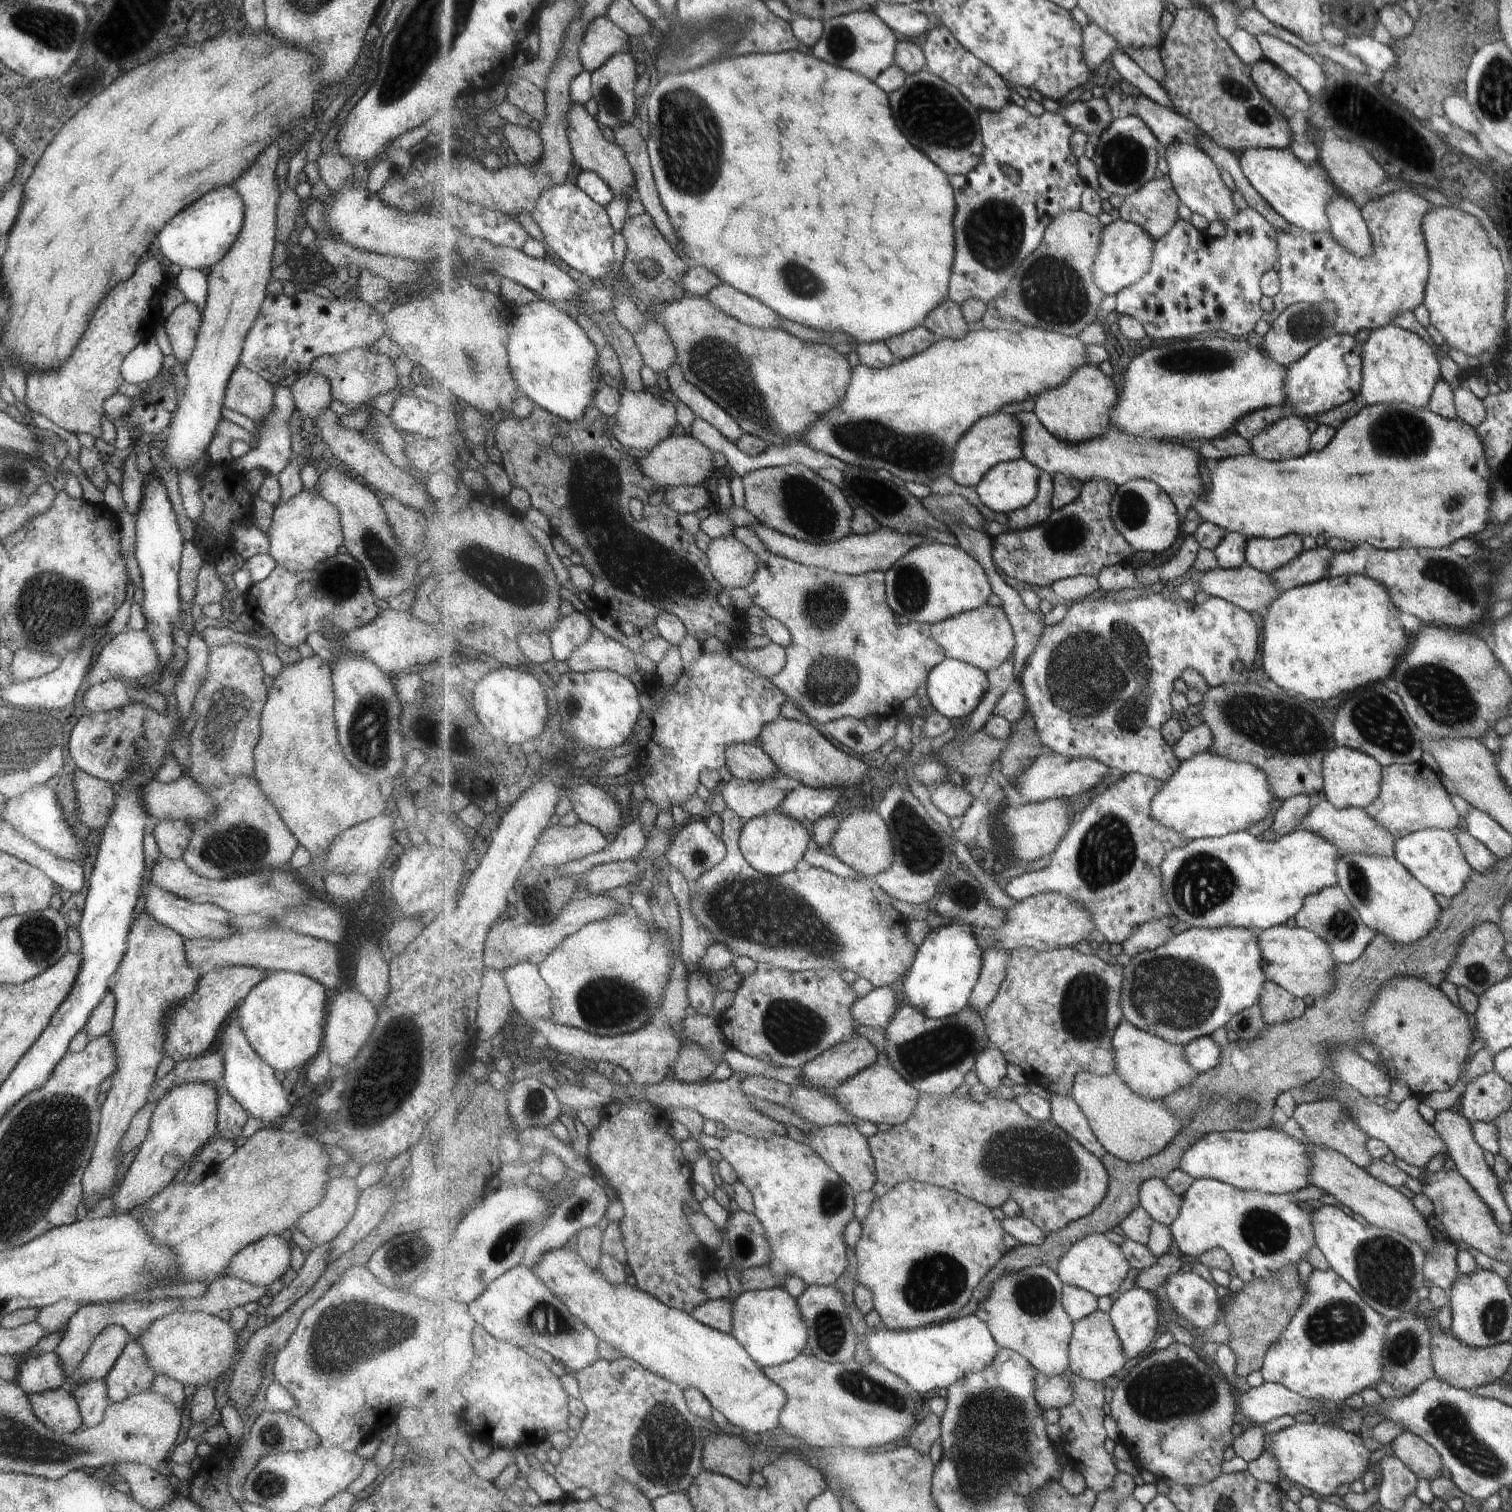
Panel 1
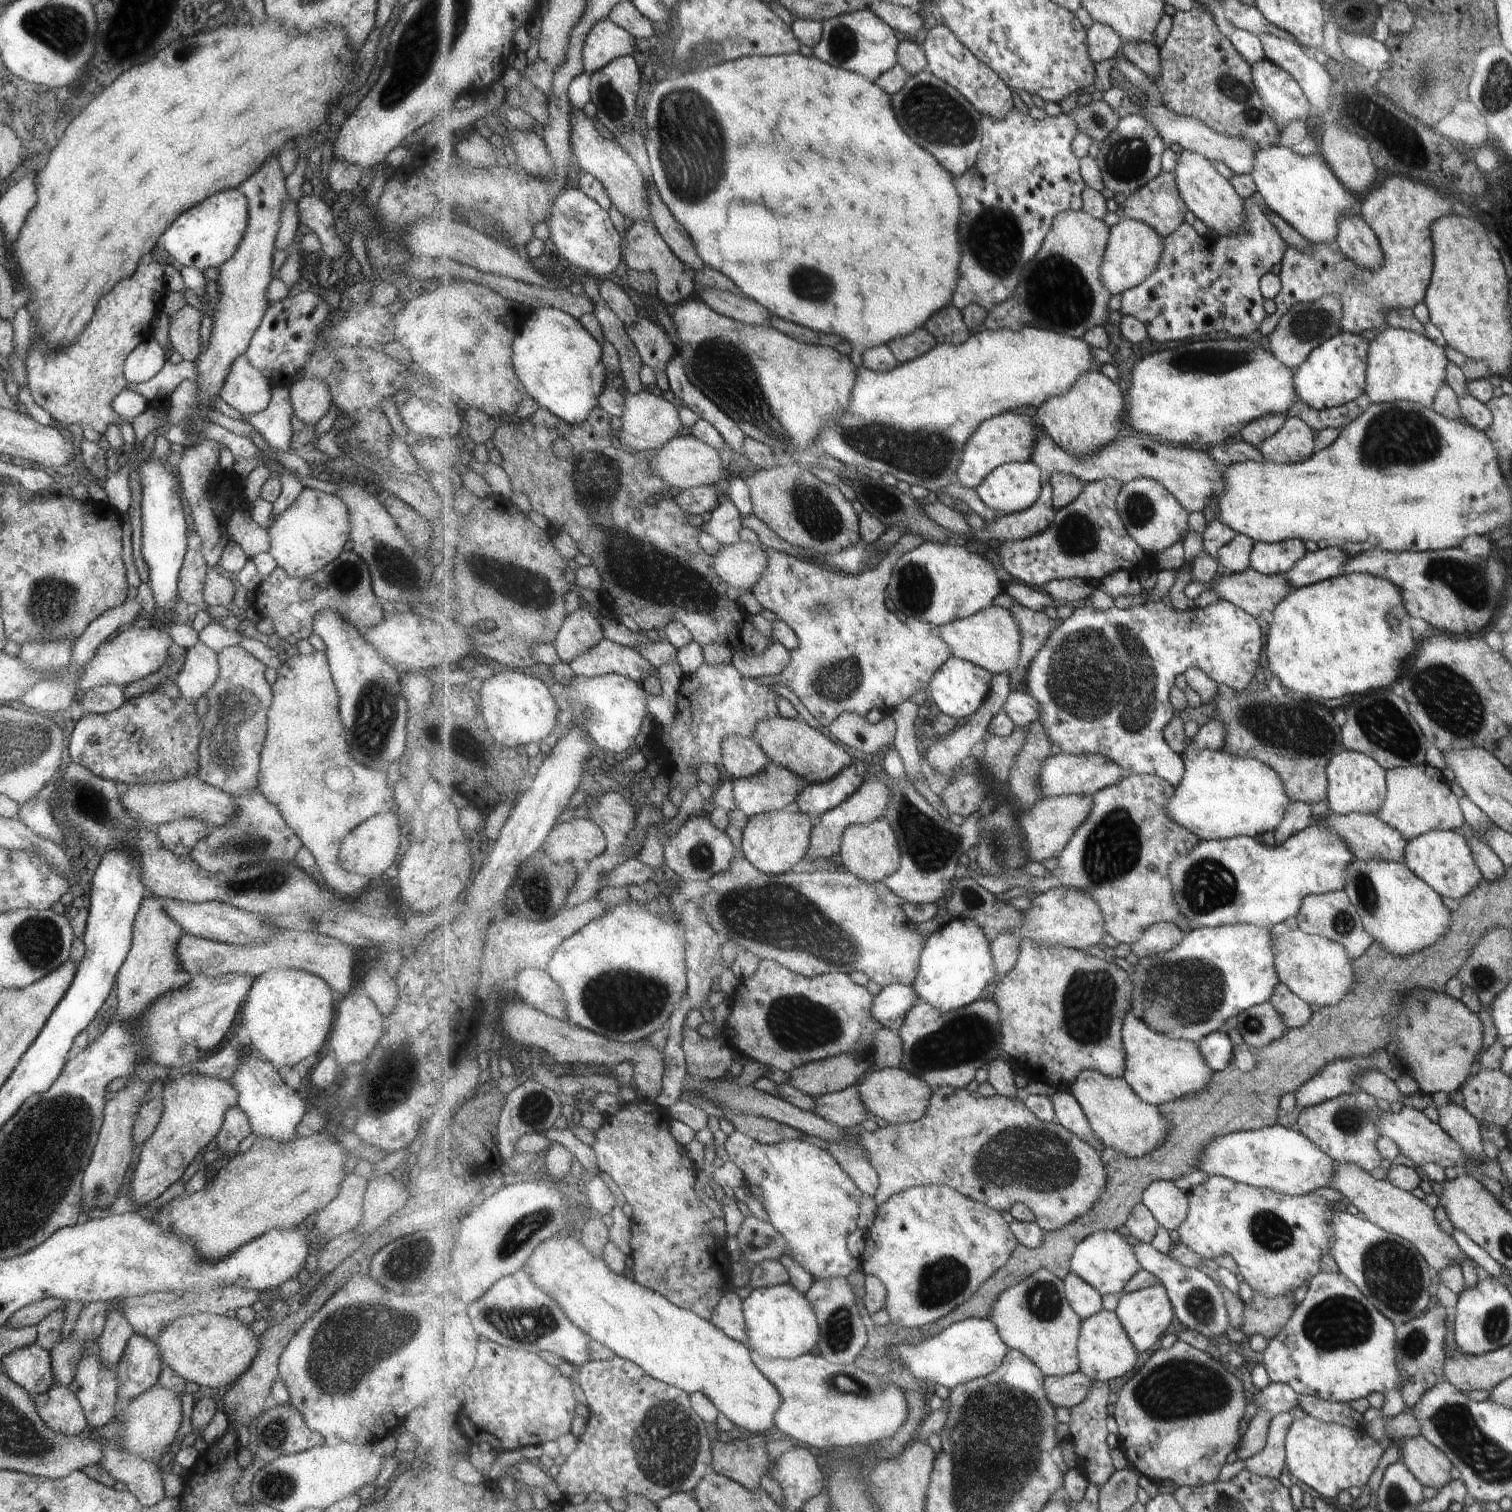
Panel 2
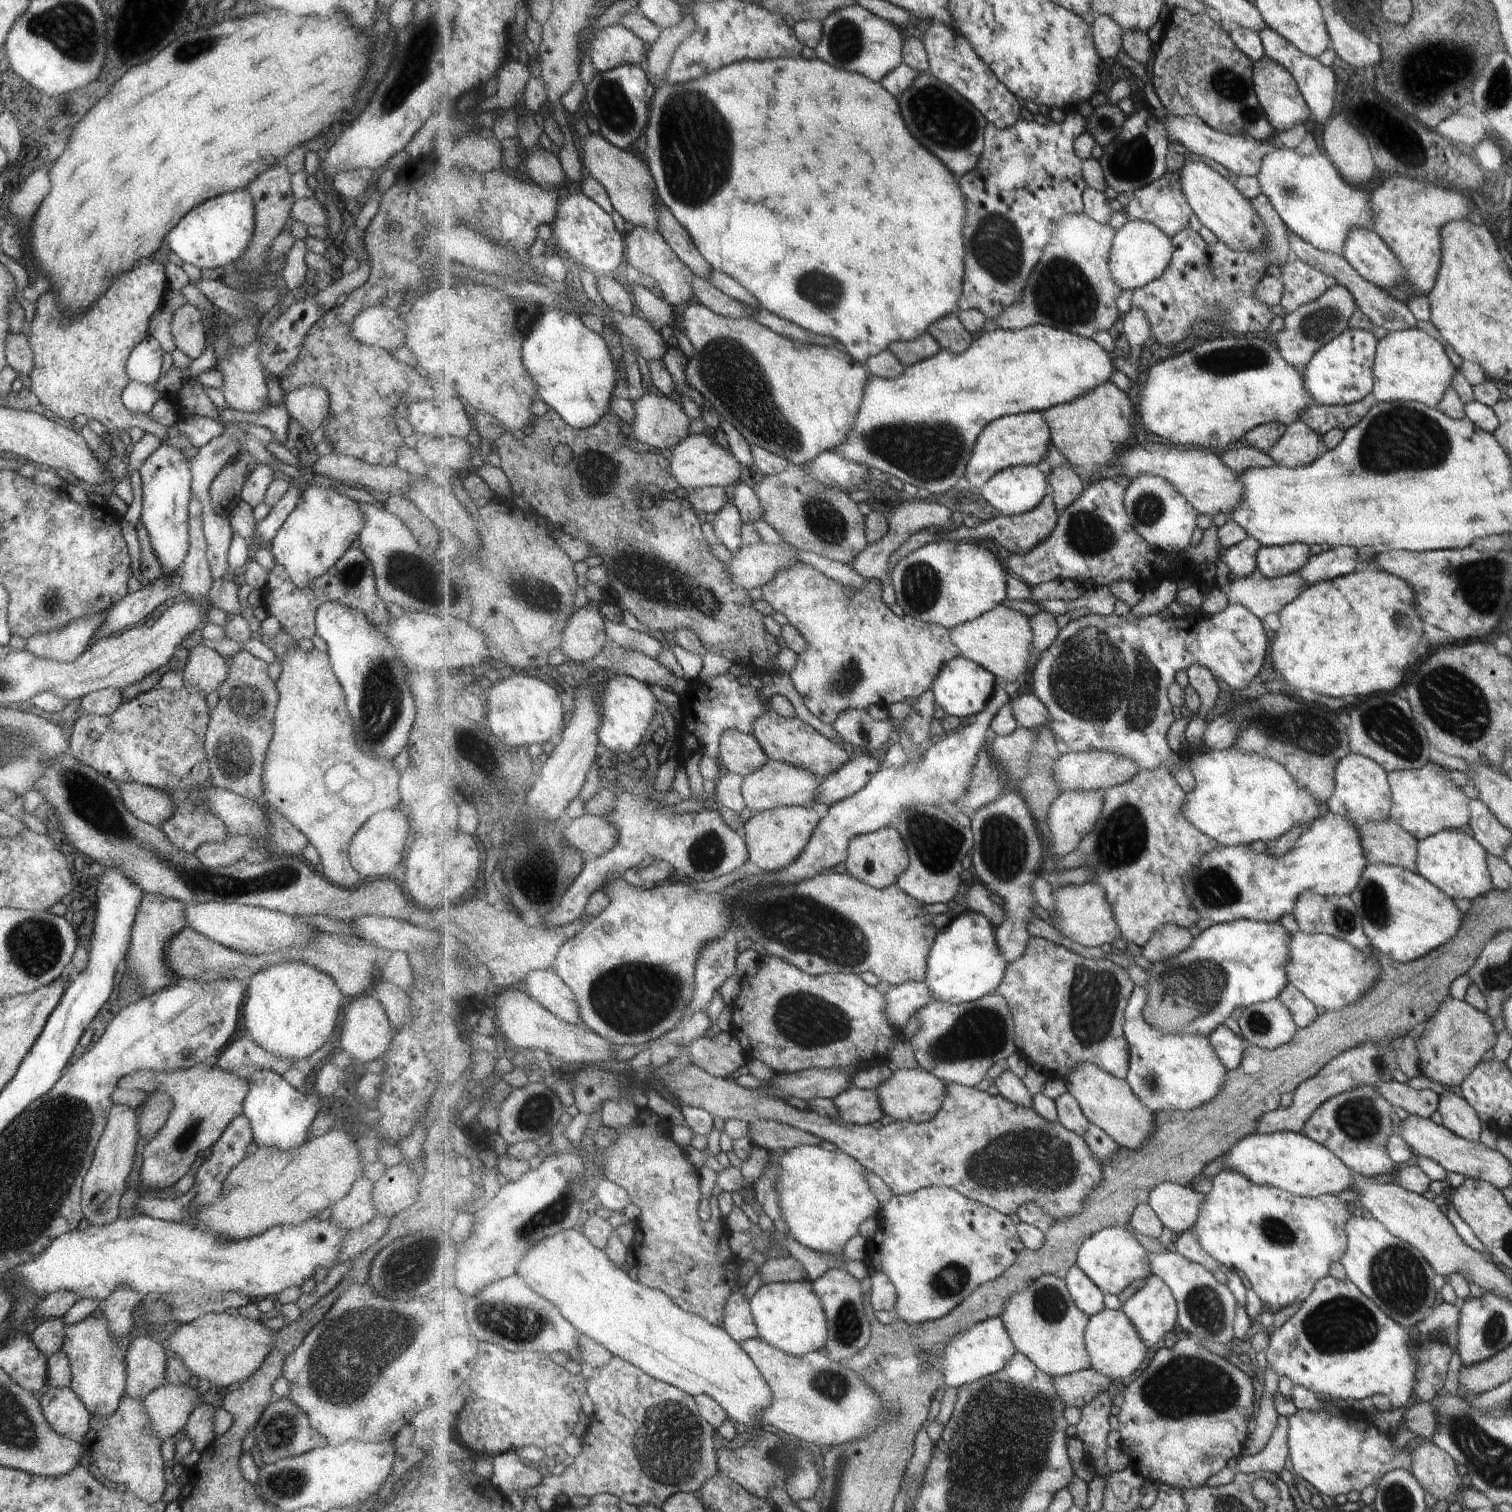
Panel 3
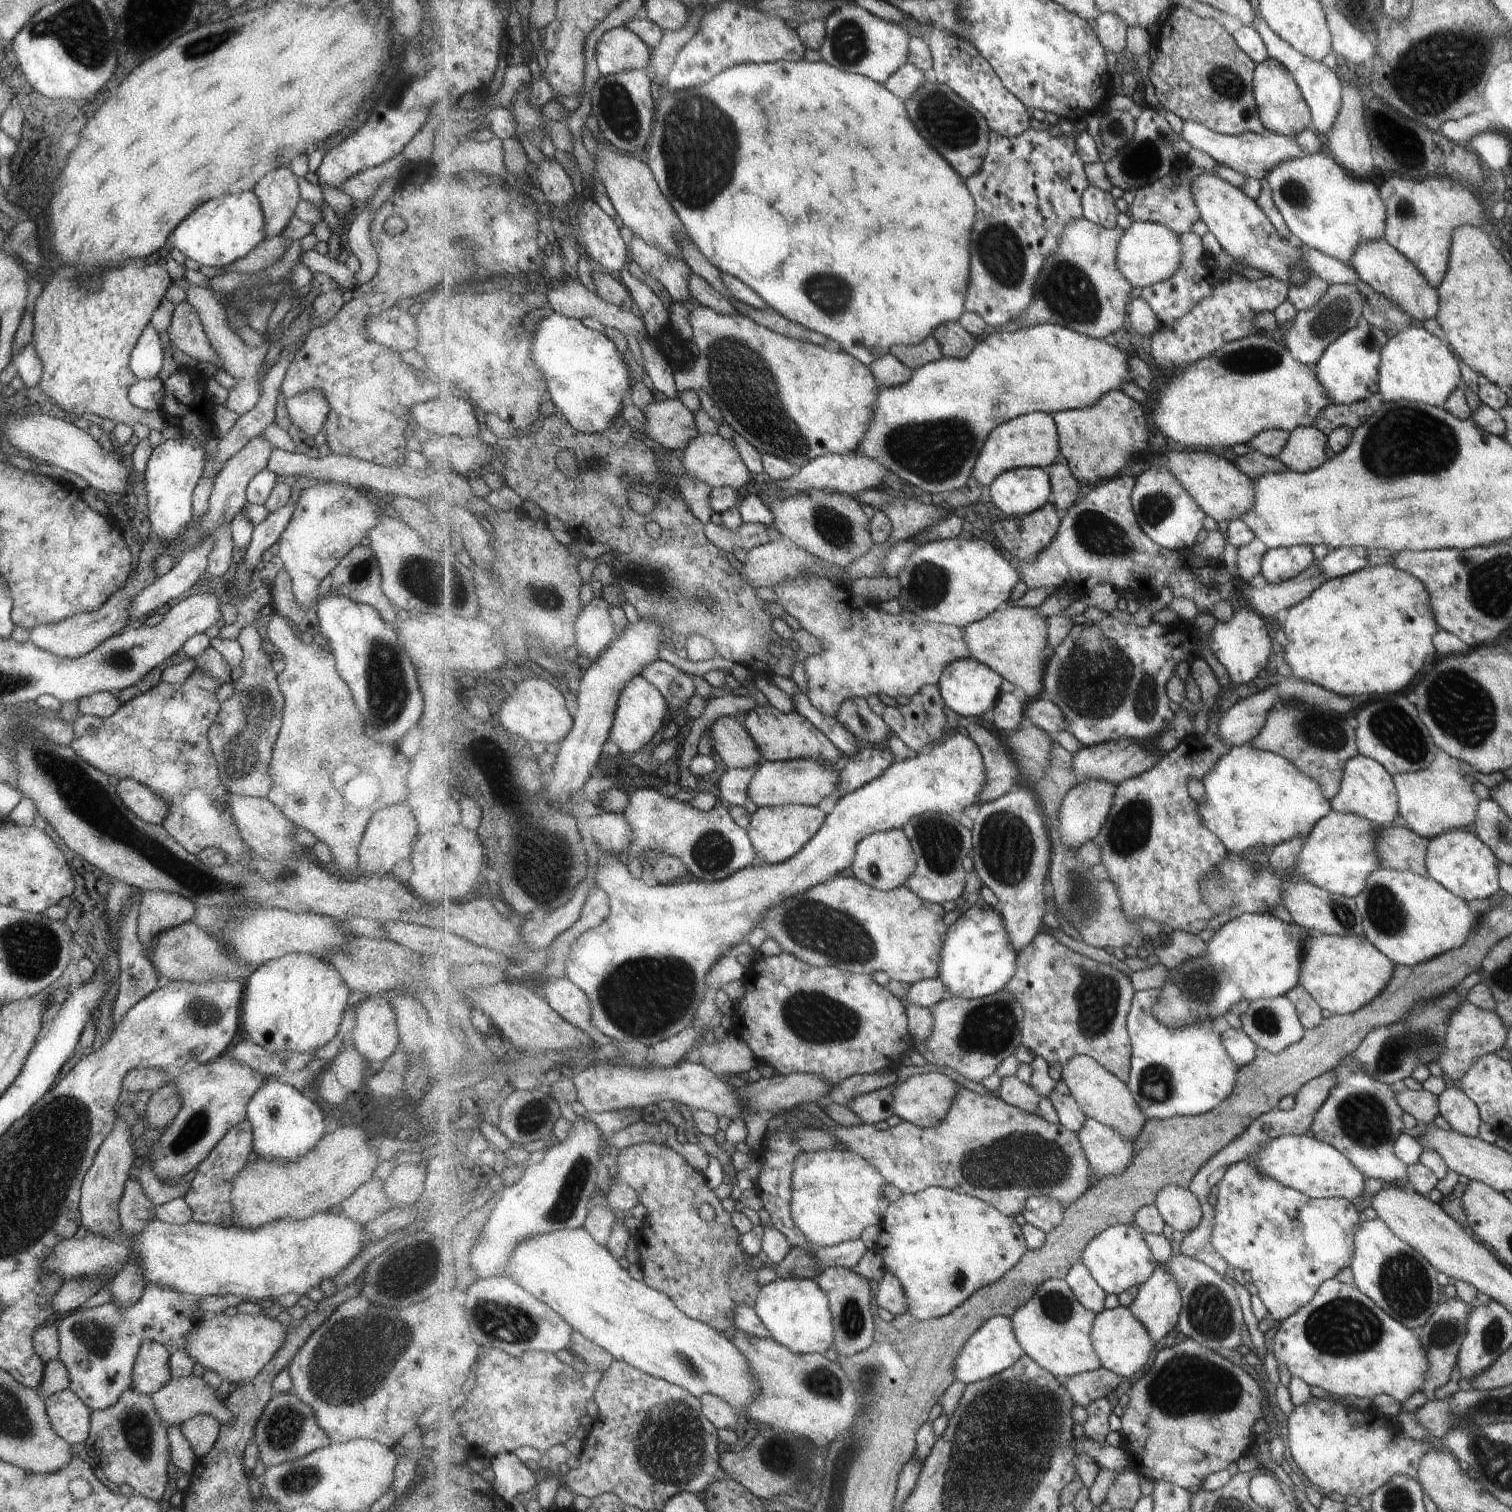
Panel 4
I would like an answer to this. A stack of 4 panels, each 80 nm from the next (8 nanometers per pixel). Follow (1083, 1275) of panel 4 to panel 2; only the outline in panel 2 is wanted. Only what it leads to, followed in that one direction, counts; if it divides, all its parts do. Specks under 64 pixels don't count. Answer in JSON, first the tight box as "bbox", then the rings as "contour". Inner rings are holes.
{"bbox":[1064,1272,1103,1320],"contour":[[[1070,1272],[1070,1275],[1064,1279],[1064,1284],[1067,1300],[1081,1320],[1086,1320],[1103,1311],[1102,1295],[1083,1278]]]}

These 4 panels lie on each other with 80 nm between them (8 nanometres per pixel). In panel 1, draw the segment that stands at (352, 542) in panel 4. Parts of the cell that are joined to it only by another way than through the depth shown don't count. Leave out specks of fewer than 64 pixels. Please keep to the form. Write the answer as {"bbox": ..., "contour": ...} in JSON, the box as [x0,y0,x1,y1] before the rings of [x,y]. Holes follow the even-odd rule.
{"bbox":[264,488,342,573],"contour":[[[302,488],[286,503],[273,507],[271,523],[264,532],[269,541],[267,553],[285,570],[294,573],[311,570],[320,560],[332,557],[342,545],[339,511],[316,491]]]}

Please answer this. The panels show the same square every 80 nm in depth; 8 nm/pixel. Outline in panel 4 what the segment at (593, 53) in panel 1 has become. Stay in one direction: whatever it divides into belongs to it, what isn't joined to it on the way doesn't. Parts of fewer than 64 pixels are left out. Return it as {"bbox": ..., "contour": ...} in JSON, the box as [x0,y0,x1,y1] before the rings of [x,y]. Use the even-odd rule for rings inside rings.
{"bbox":[596,24,654,76],"contour":[[[624,24],[603,34],[596,62],[601,75],[613,76],[629,71],[645,71],[654,63],[654,50]]]}

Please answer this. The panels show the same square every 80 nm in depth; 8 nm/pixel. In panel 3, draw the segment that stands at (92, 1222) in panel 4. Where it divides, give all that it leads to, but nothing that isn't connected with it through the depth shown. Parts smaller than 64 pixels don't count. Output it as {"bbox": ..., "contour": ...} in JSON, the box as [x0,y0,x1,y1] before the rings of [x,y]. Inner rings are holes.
{"bbox":[80,1104,138,1227],"contour":[[[113,1104],[110,1108],[108,1119],[95,1145],[89,1168],[82,1178],[80,1188],[82,1216],[91,1225],[103,1227],[118,1217],[118,1202],[124,1193],[125,1178],[133,1164],[135,1143],[138,1138],[136,1122],[137,1118],[129,1107]]]}

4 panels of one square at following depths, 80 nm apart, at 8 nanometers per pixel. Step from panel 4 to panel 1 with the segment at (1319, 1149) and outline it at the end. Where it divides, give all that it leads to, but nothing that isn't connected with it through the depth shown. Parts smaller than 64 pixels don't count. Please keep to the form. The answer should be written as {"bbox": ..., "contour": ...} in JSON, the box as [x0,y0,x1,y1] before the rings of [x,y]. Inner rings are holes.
{"bbox":[1179,1128,1309,1194],"contour":[[[1263,1128],[1213,1132],[1197,1140],[1181,1158],[1179,1169],[1193,1180],[1215,1179],[1233,1188],[1263,1193],[1290,1194],[1309,1186],[1309,1152],[1295,1138]]]}

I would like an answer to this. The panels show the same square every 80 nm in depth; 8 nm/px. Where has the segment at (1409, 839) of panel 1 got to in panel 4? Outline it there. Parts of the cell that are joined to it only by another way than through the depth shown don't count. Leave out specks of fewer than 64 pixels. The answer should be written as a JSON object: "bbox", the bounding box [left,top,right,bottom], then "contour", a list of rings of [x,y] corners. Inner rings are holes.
{"bbox":[1424,829,1500,901],"contour":[[[1452,829],[1451,832],[1447,831],[1428,839],[1424,865],[1427,877],[1464,901],[1489,898],[1500,888],[1498,860],[1474,834],[1460,829]]]}

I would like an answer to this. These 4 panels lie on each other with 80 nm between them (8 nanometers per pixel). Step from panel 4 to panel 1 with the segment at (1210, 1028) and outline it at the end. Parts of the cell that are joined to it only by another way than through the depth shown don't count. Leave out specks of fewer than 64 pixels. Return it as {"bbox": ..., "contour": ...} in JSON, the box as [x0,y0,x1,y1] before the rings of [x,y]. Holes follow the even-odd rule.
{"bbox":[1114,1019,1199,1100],"contour":[[[1124,1019],[1114,1037],[1118,1054],[1118,1075],[1139,1097],[1147,1100],[1166,1098],[1183,1086],[1190,1086],[1199,1078],[1199,1070],[1189,1062],[1185,1045],[1171,1044],[1163,1038],[1147,1033]]]}

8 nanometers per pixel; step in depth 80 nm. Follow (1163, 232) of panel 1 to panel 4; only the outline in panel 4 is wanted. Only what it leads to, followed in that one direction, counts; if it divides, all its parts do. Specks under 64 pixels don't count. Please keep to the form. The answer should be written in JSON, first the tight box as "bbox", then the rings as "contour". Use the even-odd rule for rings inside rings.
{"bbox":[1128,159,1209,235],"contour":[[[1186,159],[1176,161],[1173,170],[1167,176],[1136,190],[1135,199],[1129,206],[1128,214],[1132,220],[1164,224],[1180,235],[1193,231],[1194,224],[1203,221],[1194,195],[1194,181],[1209,172],[1194,166]]]}

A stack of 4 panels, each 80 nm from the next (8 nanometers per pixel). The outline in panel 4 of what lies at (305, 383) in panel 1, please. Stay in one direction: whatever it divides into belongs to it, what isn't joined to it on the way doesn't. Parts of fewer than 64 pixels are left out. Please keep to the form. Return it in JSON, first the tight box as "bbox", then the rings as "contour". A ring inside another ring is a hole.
{"bbox":[284,390,329,436],"contour":[[[303,390],[284,400],[285,410],[292,424],[309,436],[324,426],[329,409],[327,401],[313,390]]]}

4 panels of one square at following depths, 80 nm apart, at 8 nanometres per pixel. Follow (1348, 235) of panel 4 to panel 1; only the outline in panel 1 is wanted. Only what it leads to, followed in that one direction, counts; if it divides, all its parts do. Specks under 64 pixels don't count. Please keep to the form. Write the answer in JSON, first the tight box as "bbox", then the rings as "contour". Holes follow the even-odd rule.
{"bbox":[1237,149,1339,234],"contour":[[[1246,149],[1237,154],[1238,165],[1250,187],[1289,225],[1296,226],[1309,234],[1327,233],[1330,224],[1326,206],[1331,194],[1339,194],[1328,180],[1326,172],[1317,162],[1308,167],[1287,149]]]}

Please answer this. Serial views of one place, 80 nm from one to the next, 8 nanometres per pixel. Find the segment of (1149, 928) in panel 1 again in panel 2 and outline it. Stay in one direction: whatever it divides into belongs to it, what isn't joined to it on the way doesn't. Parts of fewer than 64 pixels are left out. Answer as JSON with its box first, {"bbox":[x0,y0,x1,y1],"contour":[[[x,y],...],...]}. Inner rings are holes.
{"bbox":[1129,923,1187,959],"contour":[[[1159,923],[1147,930],[1139,938],[1139,942],[1129,945],[1129,948],[1131,948],[1130,952],[1139,959],[1164,953],[1180,945],[1186,934],[1187,931],[1183,926],[1175,923]]]}

